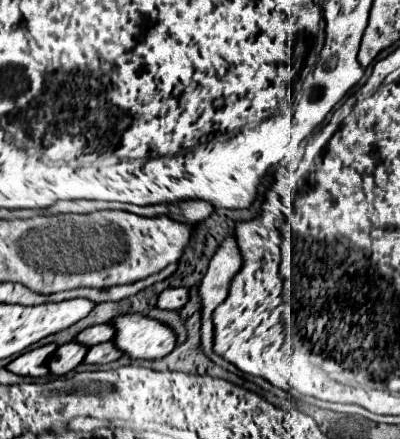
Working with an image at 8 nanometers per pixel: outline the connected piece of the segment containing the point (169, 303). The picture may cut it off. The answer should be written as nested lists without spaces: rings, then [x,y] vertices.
[[[186,287],[166,289],[158,297],[158,307],[168,309],[168,311],[180,311],[180,307],[184,307],[184,303],[188,303],[188,289]]]

